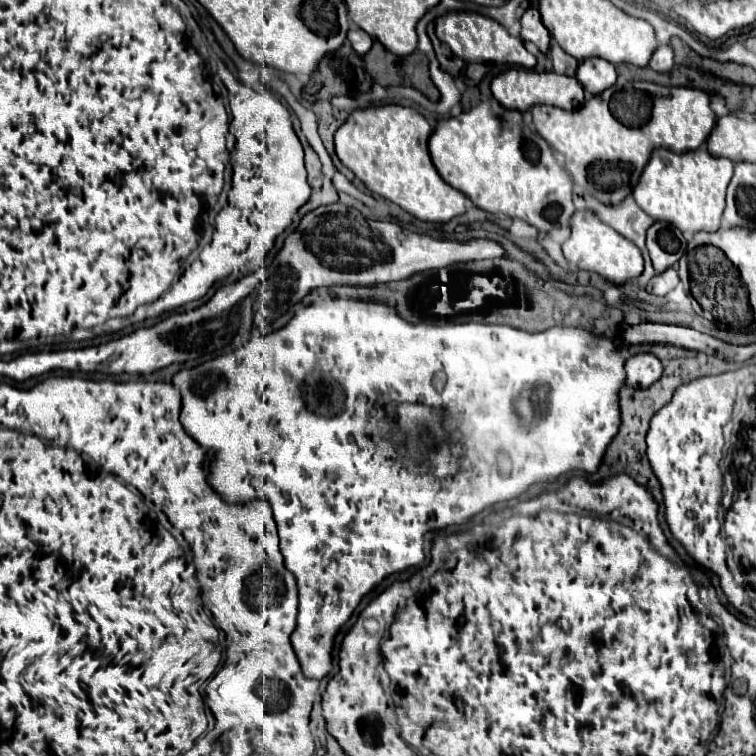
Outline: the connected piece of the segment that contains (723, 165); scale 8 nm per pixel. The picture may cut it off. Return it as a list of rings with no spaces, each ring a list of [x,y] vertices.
[[[706,146],[688,154],[674,154],[658,148],[652,152],[650,162],[646,164],[634,188],[634,200],[648,216],[658,222],[668,222],[690,232],[716,232],[720,228],[724,196],[732,178],[732,168],[734,164],[728,158],[710,156]]]

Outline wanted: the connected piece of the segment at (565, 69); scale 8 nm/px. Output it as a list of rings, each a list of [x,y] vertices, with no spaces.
[[[556,42],[550,44],[550,58],[552,58],[552,62],[554,62],[554,72],[564,74],[564,76],[576,76],[578,60],[572,58],[570,54],[566,54]]]

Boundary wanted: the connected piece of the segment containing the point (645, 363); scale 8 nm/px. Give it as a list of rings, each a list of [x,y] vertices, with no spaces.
[[[636,354],[636,356],[626,360],[624,370],[626,370],[626,386],[648,388],[660,378],[664,368],[662,368],[662,362],[656,356]]]

